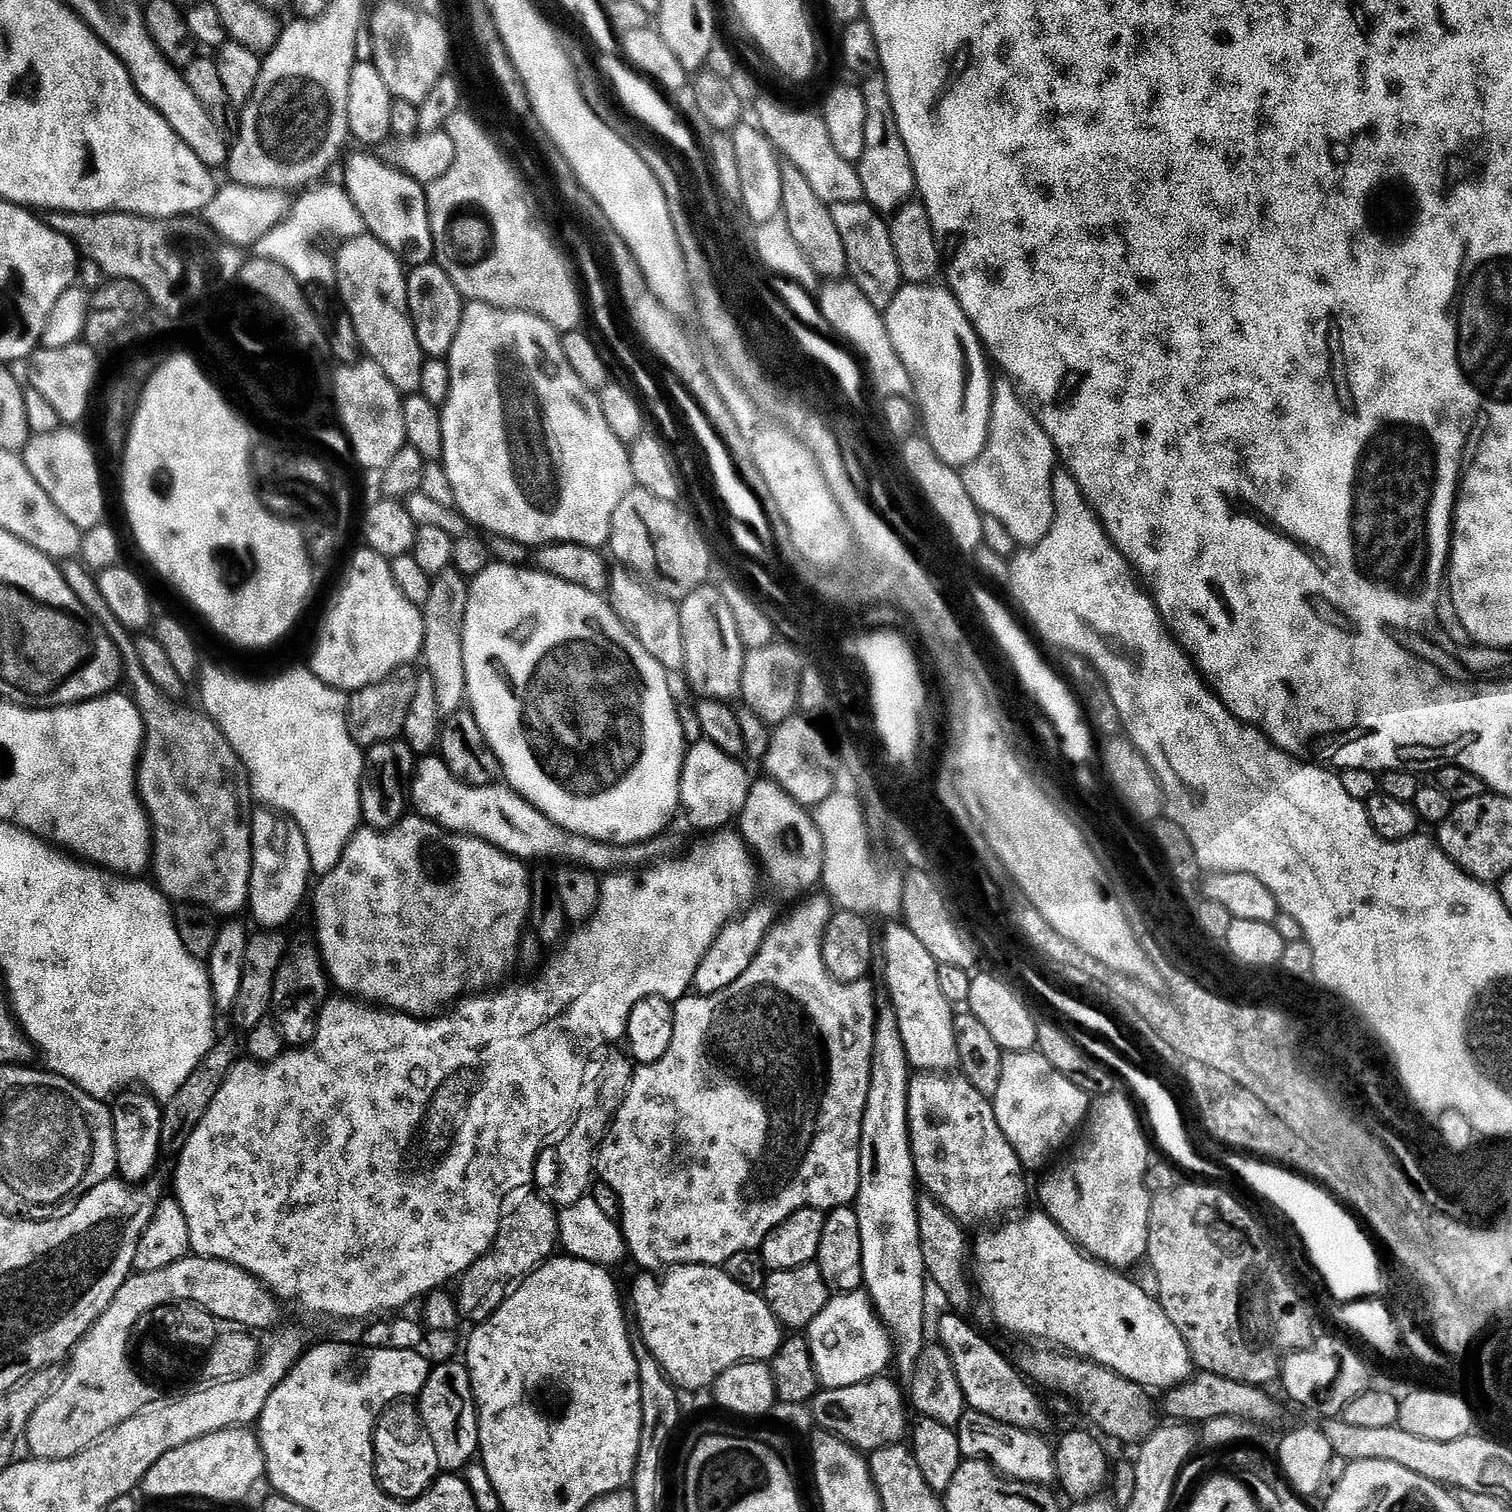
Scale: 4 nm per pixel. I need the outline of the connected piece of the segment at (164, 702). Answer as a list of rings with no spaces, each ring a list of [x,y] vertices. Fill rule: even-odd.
[[[138,674],[132,680],[131,695],[134,697],[138,710],[144,715],[146,727],[146,741],[142,755],[138,763],[138,791],[147,815],[157,830],[158,868],[156,870],[155,883],[161,892],[173,902],[189,900],[192,904],[205,904],[212,912],[220,916],[236,916],[240,911],[249,907],[248,895],[250,894],[250,882],[252,881],[252,817],[254,815],[253,797],[250,795],[250,777],[244,769],[244,763],[238,758],[234,746],[224,737],[224,731],[216,725],[214,720],[209,720],[203,711],[194,712],[186,708],[179,699],[168,696],[162,689],[156,688],[155,682],[145,674]]]

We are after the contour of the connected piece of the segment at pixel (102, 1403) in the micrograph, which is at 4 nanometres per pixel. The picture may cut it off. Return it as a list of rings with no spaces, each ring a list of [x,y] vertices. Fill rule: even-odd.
[[[98,1322],[86,1333],[84,1339],[76,1345],[70,1361],[72,1365],[68,1373],[62,1376],[57,1383],[55,1391],[48,1396],[48,1400],[34,1410],[34,1414],[28,1423],[26,1441],[33,1457],[38,1460],[73,1460],[80,1452],[85,1452],[93,1444],[99,1444],[109,1434],[121,1428],[130,1418],[137,1414],[135,1407],[124,1404],[124,1396],[137,1395],[136,1372],[132,1369],[132,1360],[128,1357],[128,1343],[132,1336],[128,1332],[116,1332],[112,1324],[104,1325]]]

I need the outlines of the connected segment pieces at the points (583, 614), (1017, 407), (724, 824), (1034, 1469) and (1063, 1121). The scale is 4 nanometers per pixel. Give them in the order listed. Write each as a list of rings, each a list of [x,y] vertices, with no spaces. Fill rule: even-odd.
[[[493,562],[471,581],[462,638],[467,707],[496,756],[507,787],[513,788],[559,828],[565,828],[576,836],[585,836],[588,840],[599,840],[602,844],[610,845],[642,844],[659,837],[663,833],[660,831],[667,826],[668,819],[673,815],[672,800],[668,800],[668,796],[660,792],[660,784],[656,784],[656,764],[652,764],[652,760],[640,760],[640,764],[636,764],[636,744],[640,744],[640,728],[636,728],[636,724],[640,724],[640,720],[644,720],[644,724],[648,724],[648,720],[652,720],[652,724],[664,724],[664,712],[672,712],[678,706],[668,689],[669,669],[663,668],[660,661],[640,645],[635,632],[621,620],[615,607],[603,600],[603,595],[562,578],[554,578],[535,567],[528,567]]]
[[[997,383],[992,393],[992,413],[988,423],[988,445],[985,446],[980,457],[963,469],[964,485],[974,502],[984,516],[993,516],[1009,531],[1022,546],[1026,540],[1033,544],[1046,538],[1052,528],[1052,486],[1054,477],[1052,471],[1058,468],[1058,453],[1052,444],[1052,439],[1046,430],[1032,415],[1027,404],[1020,399],[1015,387],[1011,383]]]
[[[703,738],[697,739],[696,745],[687,749],[684,760],[684,769],[681,772],[680,803],[682,812],[688,815],[688,820],[696,828],[701,828],[704,834],[712,834],[717,830],[724,830],[729,827],[728,824],[737,819],[746,806],[746,798],[750,791],[750,779],[748,772],[739,763],[737,757],[727,756],[721,748],[714,746],[710,741]]]
[[[979,1414],[971,1417],[972,1425],[961,1423],[958,1435],[961,1448],[970,1458],[983,1458],[997,1471],[1015,1480],[1025,1480],[1028,1484],[1051,1485],[1058,1476],[1056,1452],[1040,1437],[1041,1433],[1027,1428],[1015,1428],[1013,1424],[1004,1424],[1001,1420],[992,1420]]]
[[[1033,1050],[1015,1053],[1005,1061],[992,1101],[1000,1128],[1017,1150],[1025,1169],[1032,1170],[1042,1167],[1065,1144],[1068,1133],[1074,1133],[1079,1126],[1081,1129],[1091,1111],[1092,1098]]]

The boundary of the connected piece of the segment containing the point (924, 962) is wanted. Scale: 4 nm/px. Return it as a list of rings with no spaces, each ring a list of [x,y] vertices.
[[[897,922],[897,924],[892,924],[892,925],[889,926],[888,933],[886,933],[885,936],[884,936],[884,958],[888,962],[888,984],[889,984],[890,987],[892,987],[892,994],[893,994],[894,1000],[896,1002],[896,1010],[897,1010],[896,1014],[897,1014],[898,1020],[900,1022],[900,1028],[898,1027],[898,1032],[899,1032],[899,1035],[902,1037],[903,1043],[906,1045],[906,1051],[907,1051],[907,1053],[910,1057],[911,1063],[913,1065],[925,1064],[925,1066],[924,1066],[925,1069],[935,1070],[936,1072],[938,1072],[940,1074],[947,1073],[949,1070],[952,1070],[952,1069],[947,1070],[947,1068],[954,1067],[955,1064],[958,1063],[958,1062],[961,1063],[962,1057],[961,1057],[961,1054],[960,1054],[960,1038],[959,1038],[959,1035],[958,1035],[958,1020],[957,1020],[957,1024],[956,1024],[956,1016],[955,1016],[954,1013],[952,1013],[952,1004],[951,1004],[950,1001],[948,1001],[947,994],[944,993],[943,982],[940,981],[940,972],[942,972],[941,965],[937,964],[936,959],[934,958],[934,954],[930,954],[930,950],[926,950],[926,946],[922,946],[922,941],[919,938],[914,938],[914,934],[912,933],[911,930],[909,930],[908,925],[903,923],[903,922]]]

